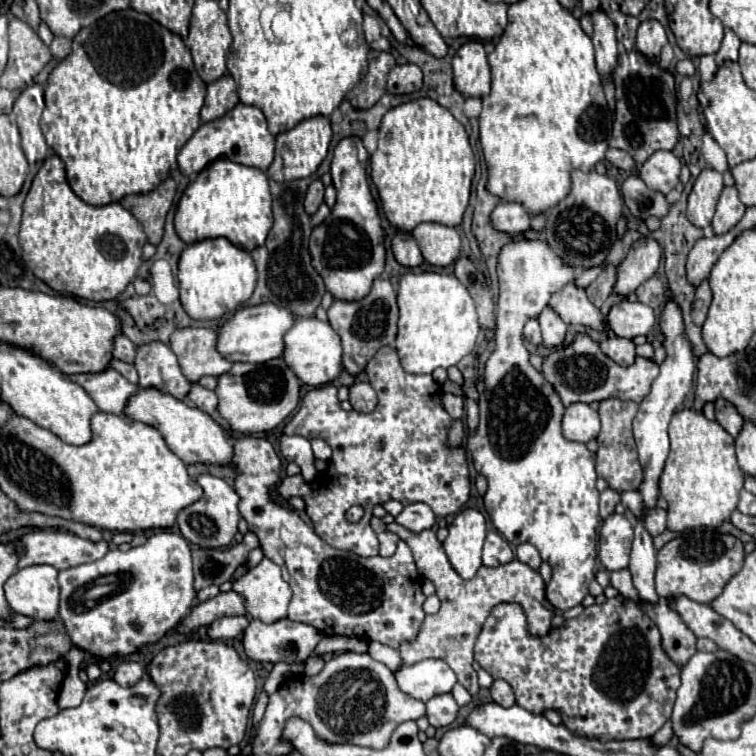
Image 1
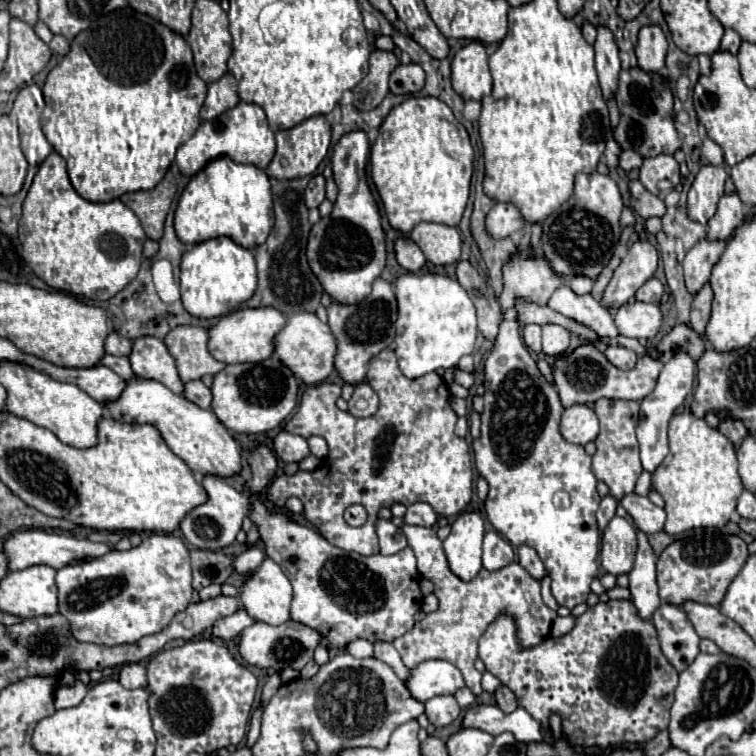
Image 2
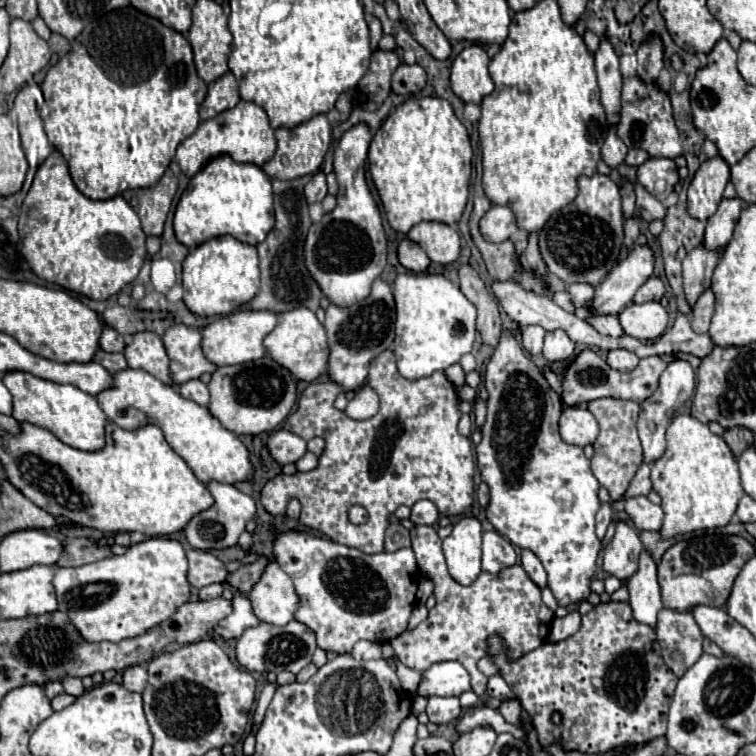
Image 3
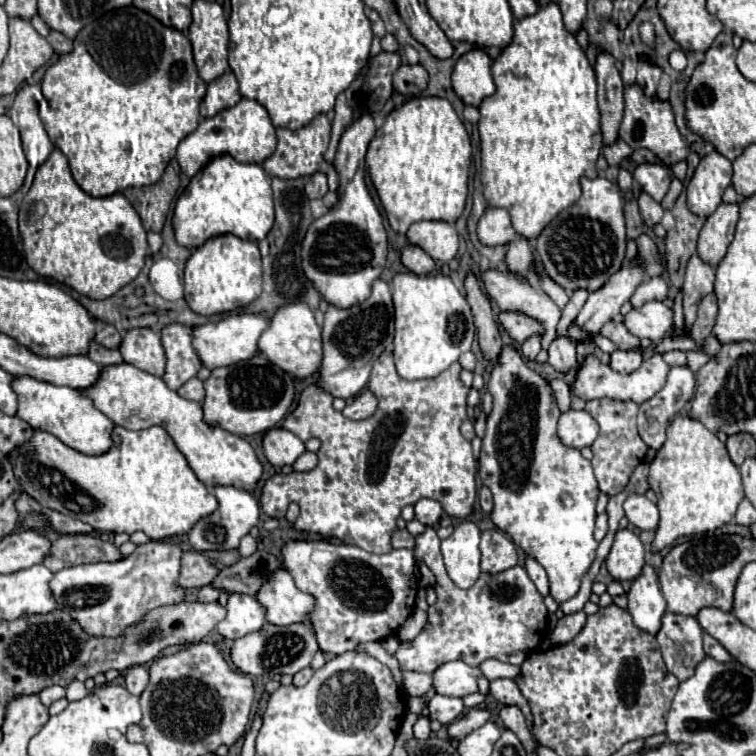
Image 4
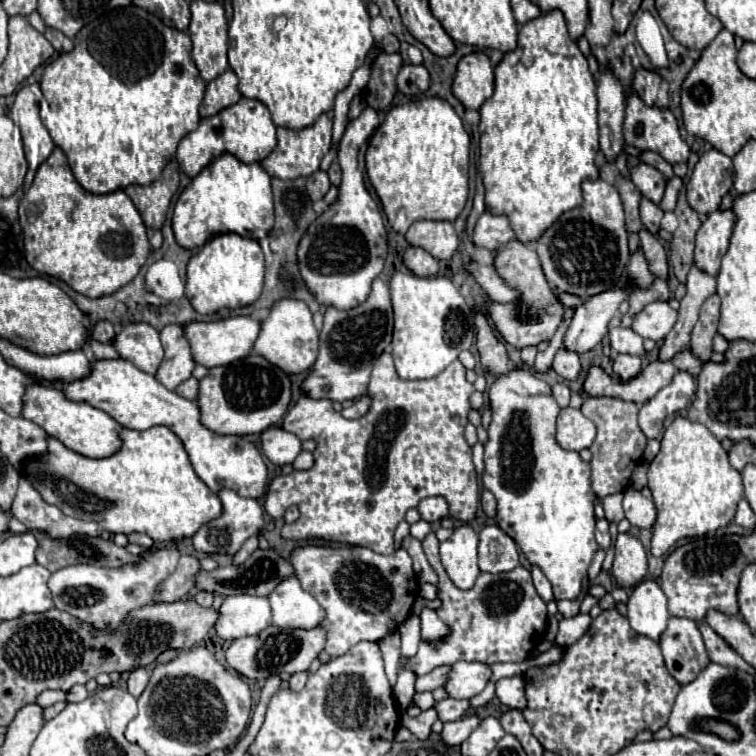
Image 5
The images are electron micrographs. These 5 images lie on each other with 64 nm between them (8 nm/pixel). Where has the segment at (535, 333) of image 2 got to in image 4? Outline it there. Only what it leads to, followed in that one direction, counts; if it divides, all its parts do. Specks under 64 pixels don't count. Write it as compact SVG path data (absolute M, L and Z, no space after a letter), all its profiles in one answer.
M532 336L532 338L528 338L524 344L522 344L522 356L526 358L526 360L534 360L536 358L536 354L540 352L540 336Z

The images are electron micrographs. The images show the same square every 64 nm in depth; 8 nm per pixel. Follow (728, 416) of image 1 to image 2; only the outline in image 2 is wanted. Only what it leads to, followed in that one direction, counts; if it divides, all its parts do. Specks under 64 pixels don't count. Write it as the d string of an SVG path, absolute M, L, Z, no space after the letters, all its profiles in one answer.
M726 418L720 422L720 432L734 444L734 448L738 448L744 442L744 438L748 438L750 434L742 422L732 420L732 418Z

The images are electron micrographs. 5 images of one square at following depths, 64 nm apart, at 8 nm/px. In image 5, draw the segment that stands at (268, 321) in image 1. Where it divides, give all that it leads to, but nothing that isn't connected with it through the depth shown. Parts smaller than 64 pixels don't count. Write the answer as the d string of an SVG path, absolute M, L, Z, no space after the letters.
M230 316L216 322L190 322L184 326L184 338L192 342L192 358L196 364L206 368L226 366L234 360L246 358L254 346L254 340L260 332L260 322L250 316Z

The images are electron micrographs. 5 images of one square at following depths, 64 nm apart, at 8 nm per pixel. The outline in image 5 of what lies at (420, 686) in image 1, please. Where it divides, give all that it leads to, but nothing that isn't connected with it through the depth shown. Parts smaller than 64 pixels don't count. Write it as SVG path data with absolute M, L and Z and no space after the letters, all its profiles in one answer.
M456 662L446 682L446 690L452 698L472 698L480 694L492 678L490 664L486 662Z

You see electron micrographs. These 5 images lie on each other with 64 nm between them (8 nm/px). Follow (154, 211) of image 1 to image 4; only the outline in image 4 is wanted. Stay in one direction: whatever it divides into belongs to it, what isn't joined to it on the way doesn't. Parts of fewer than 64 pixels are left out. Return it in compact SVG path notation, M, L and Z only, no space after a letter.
M172 166L166 168L164 176L144 188L126 188L122 194L130 200L130 204L138 210L142 224L146 230L160 232L166 220L166 214L170 210L170 202L176 196L178 190L178 174Z

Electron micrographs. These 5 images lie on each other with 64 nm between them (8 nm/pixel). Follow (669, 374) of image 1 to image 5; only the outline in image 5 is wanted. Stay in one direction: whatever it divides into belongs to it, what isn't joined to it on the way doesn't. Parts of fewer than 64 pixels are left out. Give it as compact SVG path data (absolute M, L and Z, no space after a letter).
M680 372L674 376L670 386L662 388L652 400L648 400L638 414L638 422L646 438L660 438L662 436L662 422L666 416L680 412L688 406L690 398L694 396L696 382L688 372Z

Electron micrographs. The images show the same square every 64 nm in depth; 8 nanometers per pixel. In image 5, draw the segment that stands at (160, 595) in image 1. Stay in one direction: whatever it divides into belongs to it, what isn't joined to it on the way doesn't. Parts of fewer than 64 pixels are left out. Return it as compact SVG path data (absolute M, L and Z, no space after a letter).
M162 548L152 552L144 552L142 560L136 564L128 564L118 570L108 570L108 568L98 568L92 564L74 564L74 566L64 566L56 572L50 574L48 588L52 592L54 606L58 610L64 610L94 628L106 628L112 626L116 630L126 618L132 608L140 608L152 602L154 588L176 570L178 564L178 550L174 548Z

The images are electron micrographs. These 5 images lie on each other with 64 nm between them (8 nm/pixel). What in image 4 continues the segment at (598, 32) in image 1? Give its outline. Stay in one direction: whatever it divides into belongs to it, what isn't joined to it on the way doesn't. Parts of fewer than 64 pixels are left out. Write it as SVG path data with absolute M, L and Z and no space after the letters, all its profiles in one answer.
M598 54L596 60L596 78L598 78L598 108L600 108L600 128L604 146L612 146L618 140L618 128L624 114L624 82L610 54Z

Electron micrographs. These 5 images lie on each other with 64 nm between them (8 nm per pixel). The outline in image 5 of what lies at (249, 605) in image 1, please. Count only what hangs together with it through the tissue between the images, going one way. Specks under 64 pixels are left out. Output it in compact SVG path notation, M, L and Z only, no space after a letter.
M298 578L282 580L268 600L272 606L272 622L280 628L310 630L320 626L326 616L316 598L302 590Z

